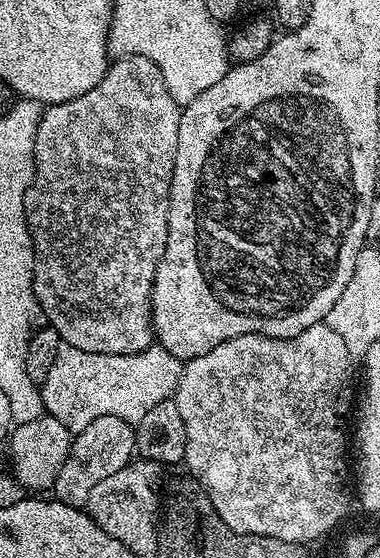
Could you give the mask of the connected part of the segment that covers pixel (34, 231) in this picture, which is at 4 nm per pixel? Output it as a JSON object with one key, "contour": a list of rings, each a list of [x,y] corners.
{"contour":[[[125,55],[116,58],[114,62],[108,66],[107,71],[101,77],[101,81],[97,81],[97,85],[93,85],[93,89],[89,89],[89,93],[81,93],[81,97],[73,97],[73,101],[50,104],[50,106],[44,110],[41,121],[37,125],[37,137],[35,138],[35,176],[29,185],[29,189],[25,193],[23,208],[25,209],[27,228],[31,234],[33,249],[35,250],[33,289],[35,290],[37,301],[39,302],[39,310],[42,318],[58,333],[60,340],[62,340],[66,346],[85,349],[85,353],[105,353],[106,355],[136,355],[152,346],[151,294],[153,293],[153,281],[155,280],[155,274],[157,273],[157,265],[163,256],[165,241],[167,240],[167,234],[169,233],[169,197],[171,196],[171,182],[173,181],[173,165],[175,164],[175,158],[177,157],[177,129],[179,128],[180,114],[180,104],[173,101],[173,97],[169,93],[165,81],[161,77],[161,69],[149,57],[141,57],[140,55]]]}

